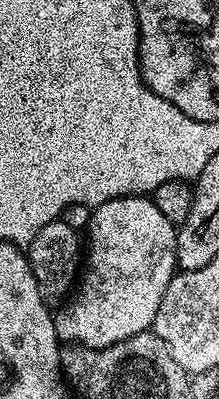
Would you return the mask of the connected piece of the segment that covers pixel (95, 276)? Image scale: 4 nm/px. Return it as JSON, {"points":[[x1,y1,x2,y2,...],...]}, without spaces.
{"points":[[149,195,120,197,119,199,111,199,107,203,96,206,89,220,87,230,87,256,83,261,83,272,80,274,79,284,72,294,72,297,74,296,73,302,61,314,58,312,53,318,58,341,75,345,86,345,88,349,106,349,123,339,131,339,131,335,139,335,140,333,146,332,153,324,155,311,159,311,159,303,163,303,163,291,167,291,167,283,171,283,174,273,178,272,177,231,178,226,173,225,171,219,167,219,167,215,163,215,163,211,159,211,159,207,155,207,152,196]]}

